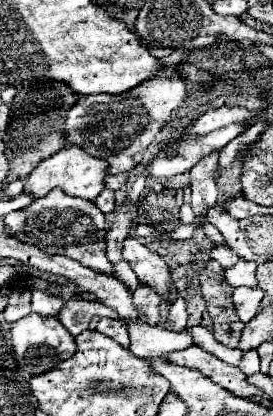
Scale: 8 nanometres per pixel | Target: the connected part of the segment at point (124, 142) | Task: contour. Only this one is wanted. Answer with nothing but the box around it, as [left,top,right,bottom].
[61,58,187,174]

